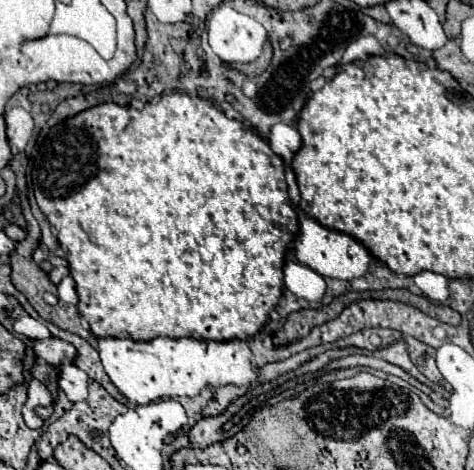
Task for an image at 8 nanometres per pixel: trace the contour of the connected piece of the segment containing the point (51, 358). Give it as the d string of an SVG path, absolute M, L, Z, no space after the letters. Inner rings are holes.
M55 337L45 339L45 341L35 341L33 349L35 349L37 357L45 359L49 365L55 365L55 367L69 365L77 357L77 349L71 343L55 339Z

